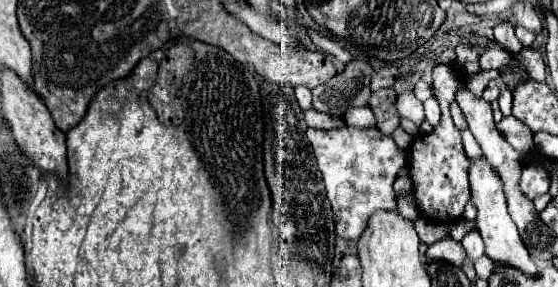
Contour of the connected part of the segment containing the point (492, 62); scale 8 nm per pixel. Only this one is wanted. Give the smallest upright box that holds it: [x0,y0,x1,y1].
[480,47,518,69]

